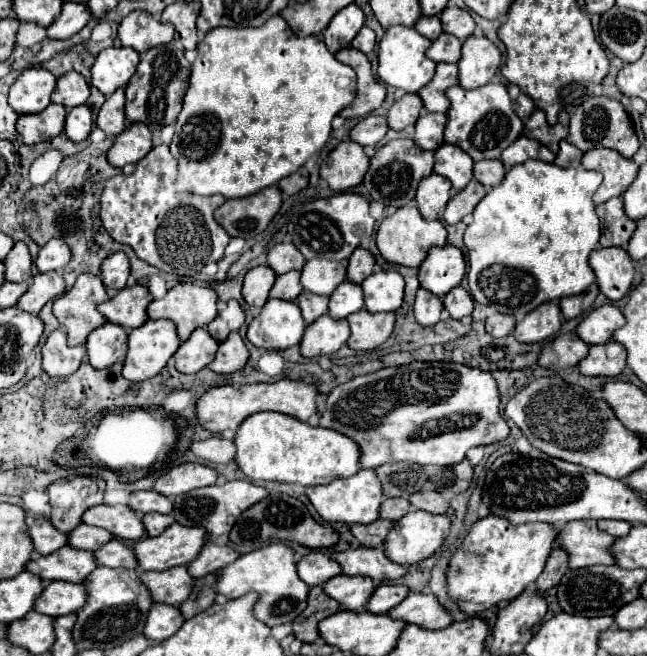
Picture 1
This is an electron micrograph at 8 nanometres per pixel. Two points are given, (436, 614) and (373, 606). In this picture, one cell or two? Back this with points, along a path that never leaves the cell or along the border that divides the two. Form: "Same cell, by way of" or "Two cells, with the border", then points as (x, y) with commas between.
Two cells, with the border (387, 614), (387, 612), (390, 612), (393, 608), (395, 608), (395, 606), (401, 604), (401, 602), (403, 602), (403, 600), (407, 598), (410, 592)

